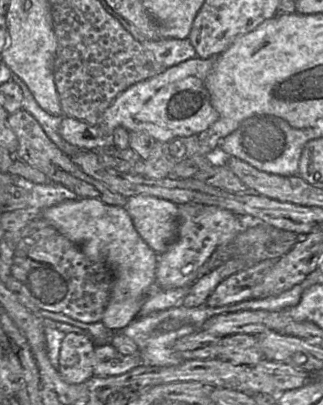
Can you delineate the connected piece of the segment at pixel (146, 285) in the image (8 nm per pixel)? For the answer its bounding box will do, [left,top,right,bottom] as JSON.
[41,198,157,332]

